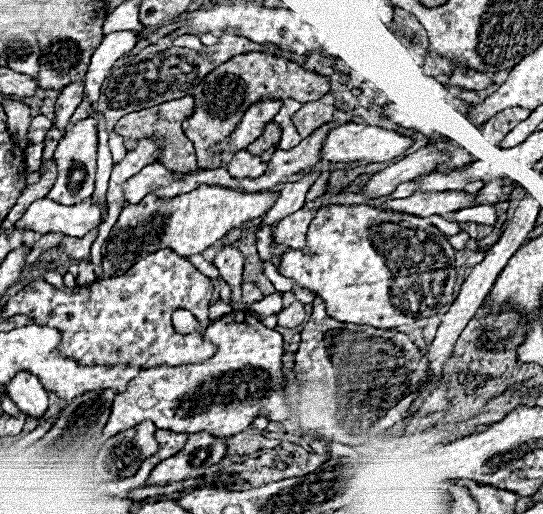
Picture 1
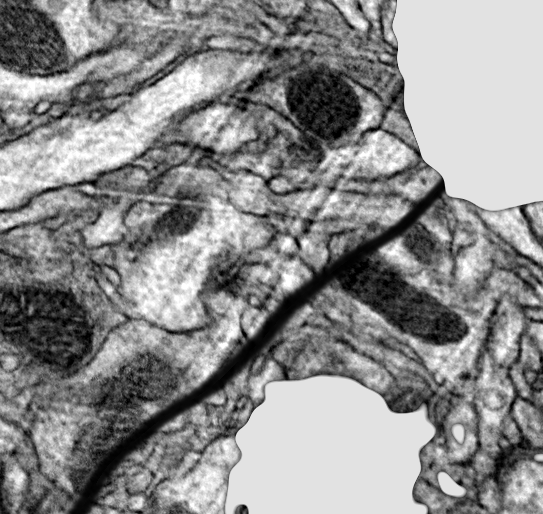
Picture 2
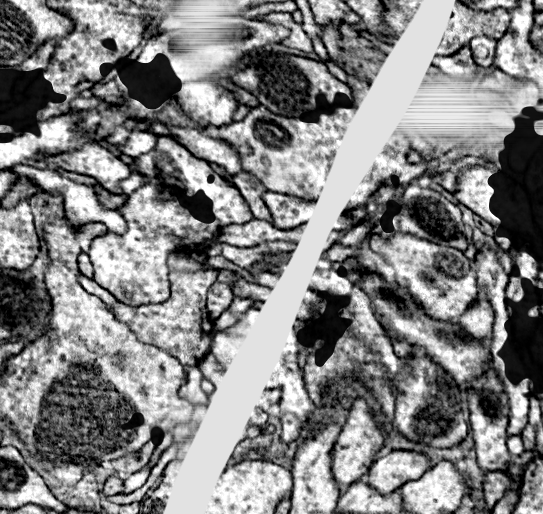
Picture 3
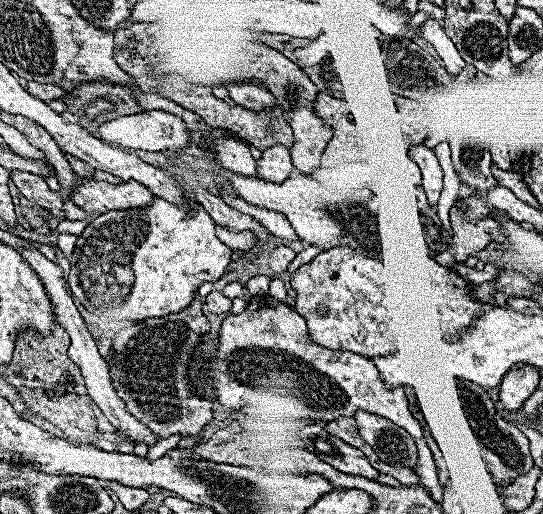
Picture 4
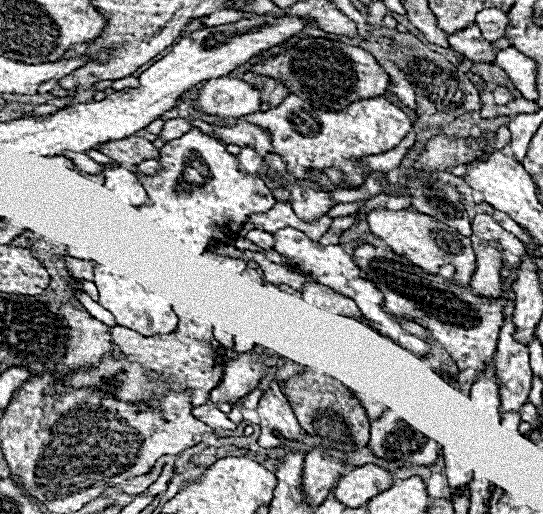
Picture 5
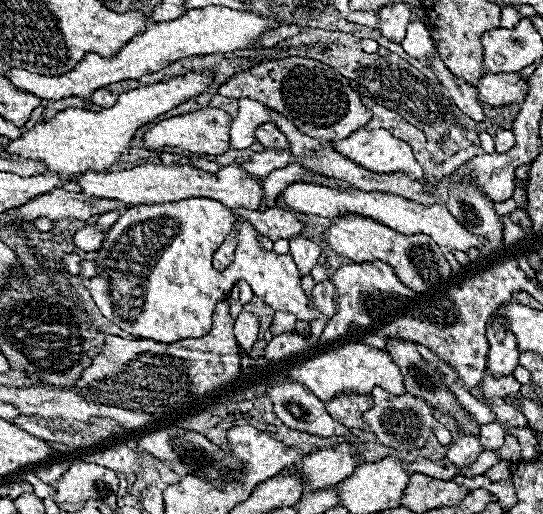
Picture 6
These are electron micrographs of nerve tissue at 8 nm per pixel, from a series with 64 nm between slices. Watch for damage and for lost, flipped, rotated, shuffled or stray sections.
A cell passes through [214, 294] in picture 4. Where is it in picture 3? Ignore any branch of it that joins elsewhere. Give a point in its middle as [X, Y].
[220, 293]

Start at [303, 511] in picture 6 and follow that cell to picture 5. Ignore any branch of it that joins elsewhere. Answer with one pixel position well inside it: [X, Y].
[331, 513]

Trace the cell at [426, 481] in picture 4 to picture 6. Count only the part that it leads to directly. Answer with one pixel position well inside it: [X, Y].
[327, 362]

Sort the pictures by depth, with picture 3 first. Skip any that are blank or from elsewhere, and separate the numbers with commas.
3, 5, 2, 6, 1, 4

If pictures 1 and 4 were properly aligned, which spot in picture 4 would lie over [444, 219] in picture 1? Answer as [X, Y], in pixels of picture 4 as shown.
[83, 214]

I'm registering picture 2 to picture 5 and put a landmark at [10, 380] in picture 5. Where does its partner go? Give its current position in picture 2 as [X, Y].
[34, 373]

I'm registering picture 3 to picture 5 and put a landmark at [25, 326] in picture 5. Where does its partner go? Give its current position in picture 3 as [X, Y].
[15, 300]

